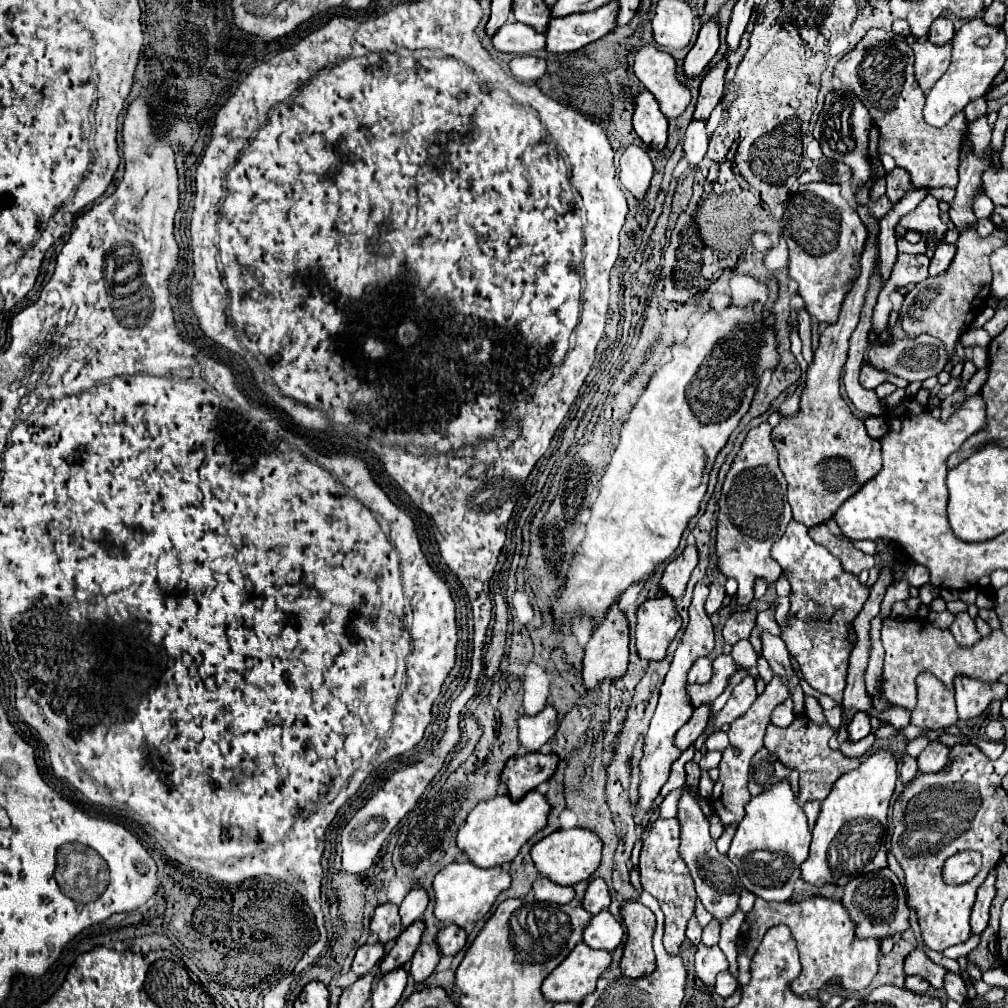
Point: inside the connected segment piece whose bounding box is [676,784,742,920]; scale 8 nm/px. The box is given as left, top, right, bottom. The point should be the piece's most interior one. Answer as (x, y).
(717, 882)

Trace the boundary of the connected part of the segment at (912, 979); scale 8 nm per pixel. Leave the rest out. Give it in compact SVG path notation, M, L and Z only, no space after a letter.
M907 976L904 986L908 990L912 990L912 992L918 992L918 994L922 994L922 992L926 992L930 988L930 984L919 976Z

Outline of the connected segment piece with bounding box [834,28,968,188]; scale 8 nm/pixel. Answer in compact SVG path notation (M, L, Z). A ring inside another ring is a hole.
M872 28L866 32L866 36L856 44L852 52L848 52L836 66L834 66L834 78L840 80L842 88L850 90L860 102L868 108L876 128L880 130L880 142L878 142L878 154L890 154L896 162L896 166L904 168L910 174L910 180L916 188L940 188L940 186L950 186L956 188L958 184L958 156L962 142L966 138L966 116L964 112L958 112L952 116L952 120L944 128L932 128L924 122L922 118L922 108L924 108L924 92L916 84L914 76L914 56L912 48L908 46L906 40L894 38L894 34Z

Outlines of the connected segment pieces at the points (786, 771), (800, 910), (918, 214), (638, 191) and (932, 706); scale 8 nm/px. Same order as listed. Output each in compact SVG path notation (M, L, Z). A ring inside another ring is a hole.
M760 748L750 762L750 774L748 774L748 784L750 784L750 794L758 796L766 786L776 784L778 780L788 778L794 792L798 792L798 774L792 768L786 768L776 754L772 754L766 748Z
M814 896L802 902L766 902L756 898L754 908L746 914L742 938L742 950L738 950L738 982L742 986L750 980L750 960L760 944L764 932L776 924L784 922L790 930L794 940L798 942L798 954L802 962L800 976L790 984L796 994L808 994L812 990L822 990L828 980L840 980L848 990L864 990L870 986L872 978L878 972L878 958L880 958L880 940L874 938L856 938L856 924L844 910L842 902Z
M926 196L916 210L912 210L910 214L906 214L900 220L900 226L906 230L914 230L924 234L932 234L926 238L928 242L928 252L932 252L936 248L936 244L940 244L944 240L944 234L948 232L948 226L940 220L940 208L938 208L938 200L934 196Z
M630 146L620 158L620 182L638 200L644 200L652 180L652 160L644 146Z
M920 672L916 678L918 704L912 710L910 724L928 731L945 729L954 725L958 718L954 690L946 688L934 674Z

